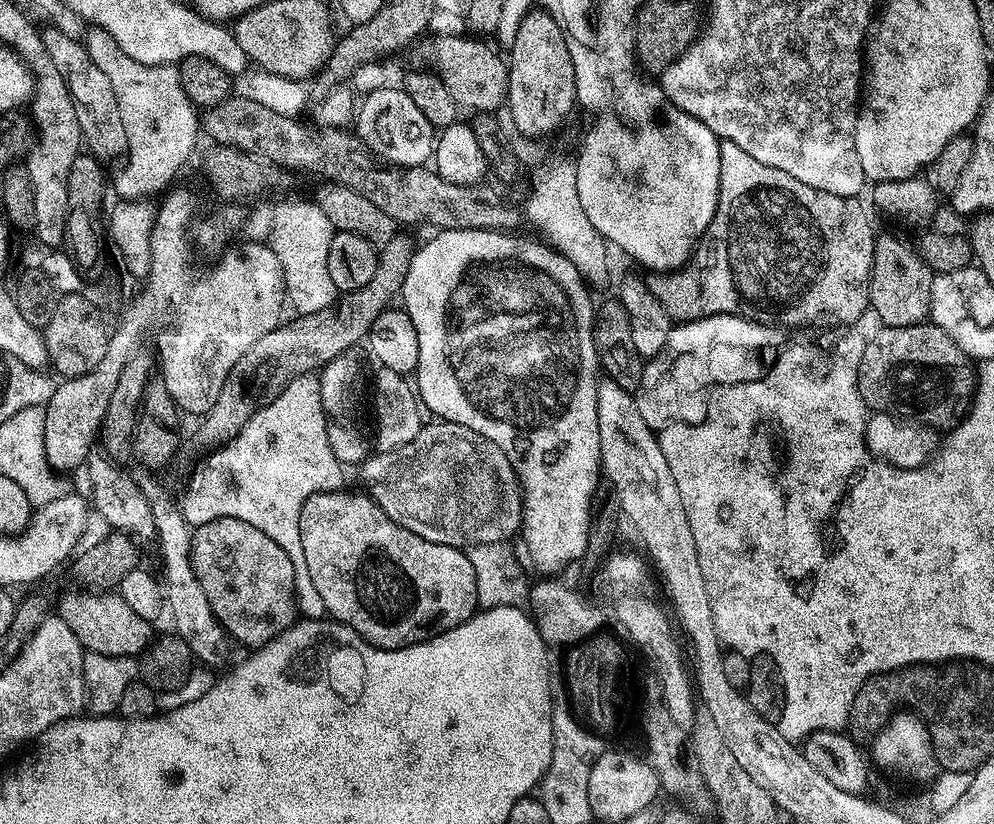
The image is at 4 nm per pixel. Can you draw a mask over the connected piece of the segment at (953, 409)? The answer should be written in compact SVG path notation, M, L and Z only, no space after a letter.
M931 322L915 324L914 326L898 326L897 328L881 327L880 332L871 333L868 336L866 346L862 350L862 358L858 366L858 390L862 394L865 406L873 413L885 412L886 415L892 415L901 421L915 422L918 425L929 425L936 430L948 430L953 427L961 418L968 415L972 410L972 402L976 399L976 386L978 383L978 368L971 356L968 356L946 330L942 330L938 325Z

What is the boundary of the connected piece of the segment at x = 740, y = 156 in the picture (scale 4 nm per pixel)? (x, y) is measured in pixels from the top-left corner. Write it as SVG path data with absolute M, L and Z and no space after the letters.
M720 140L720 185L718 186L718 206L710 226L701 236L692 255L680 268L671 272L657 272L647 277L646 283L650 294L662 302L662 310L674 322L683 322L706 318L710 315L744 316L749 320L772 324L804 324L807 320L816 320L825 316L828 320L837 320L840 324L852 324L865 311L869 311L868 279L872 273L872 259L877 233L872 232L872 224L868 221L868 212L860 205L861 201L855 196L839 196L826 190L818 190L814 186L806 186L806 182L798 182L798 178L790 178L786 170L778 170L774 166L766 166L758 162L758 158L750 158L742 146L734 146L734 142Z

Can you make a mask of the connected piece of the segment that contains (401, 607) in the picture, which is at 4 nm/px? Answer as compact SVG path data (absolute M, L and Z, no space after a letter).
M348 491L316 492L310 498L306 498L300 511L300 537L302 538L302 554L306 554L306 570L310 574L310 582L314 582L314 590L318 590L318 598L322 598L325 613L331 619L345 624L347 628L353 628L367 644L372 644L376 648L405 648L411 644L421 644L423 640L429 640L431 636L438 636L476 615L478 586L474 566L470 566L467 551L442 546L438 542L426 542L426 538L418 538L418 534L410 534L410 530L398 526L398 522L391 520L373 502L371 496L363 491L360 491L361 493Z

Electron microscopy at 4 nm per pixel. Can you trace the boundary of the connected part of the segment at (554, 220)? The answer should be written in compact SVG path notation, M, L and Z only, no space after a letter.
M548 156L532 172L532 193L522 204L523 215L538 228L541 228L550 241L551 247L565 257L580 271L580 275L593 289L604 292L612 284L613 245L586 218L582 202L578 202L578 182L576 166L571 159Z

